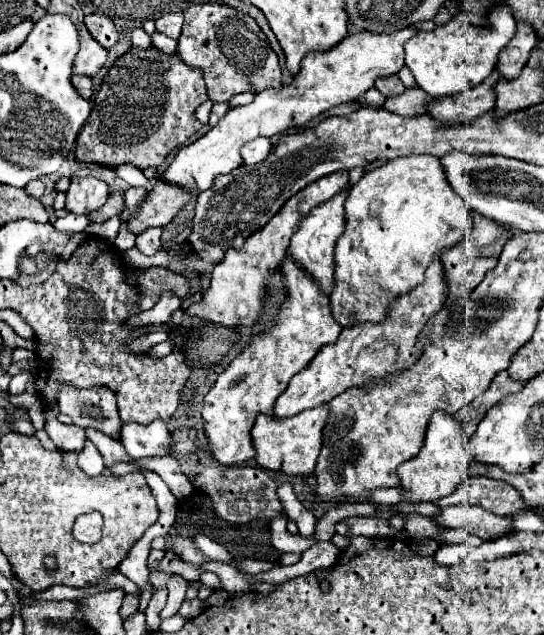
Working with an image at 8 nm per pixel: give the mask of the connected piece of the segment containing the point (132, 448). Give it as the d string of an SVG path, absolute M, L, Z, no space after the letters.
M153 420L147 426L123 424L121 426L121 444L133 460L145 456L187 456L193 448L201 448L199 442L173 440L167 424L163 420Z

